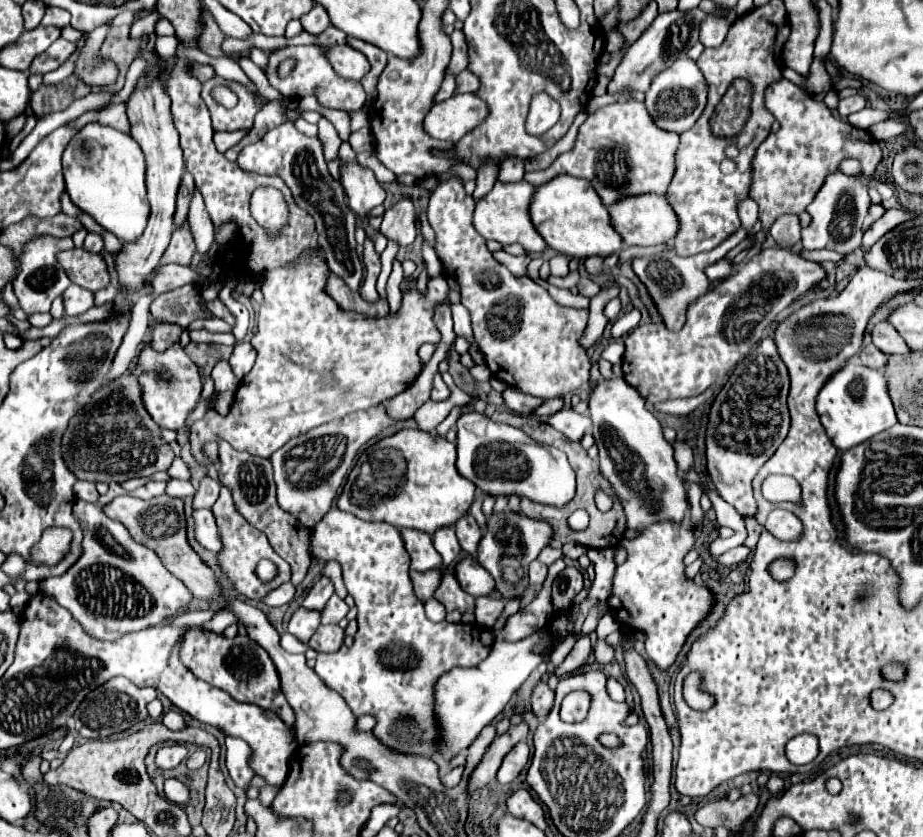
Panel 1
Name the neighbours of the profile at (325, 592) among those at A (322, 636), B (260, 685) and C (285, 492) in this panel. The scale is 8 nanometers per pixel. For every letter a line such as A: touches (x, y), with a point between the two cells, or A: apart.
A: apart
B: apart
C: apart

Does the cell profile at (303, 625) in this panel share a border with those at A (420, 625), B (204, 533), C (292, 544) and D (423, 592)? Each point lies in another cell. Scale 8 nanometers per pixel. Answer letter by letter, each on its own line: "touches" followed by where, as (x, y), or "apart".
A: apart
B: apart
C: apart
D: apart

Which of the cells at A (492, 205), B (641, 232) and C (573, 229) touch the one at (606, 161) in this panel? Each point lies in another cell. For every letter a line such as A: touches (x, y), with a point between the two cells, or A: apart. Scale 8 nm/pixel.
A: touches (529, 182)
B: touches (636, 195)
C: touches (579, 177)

